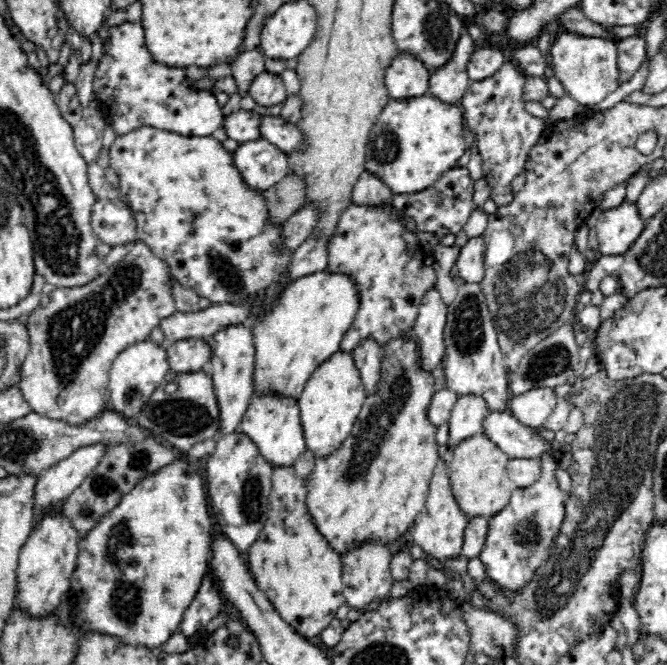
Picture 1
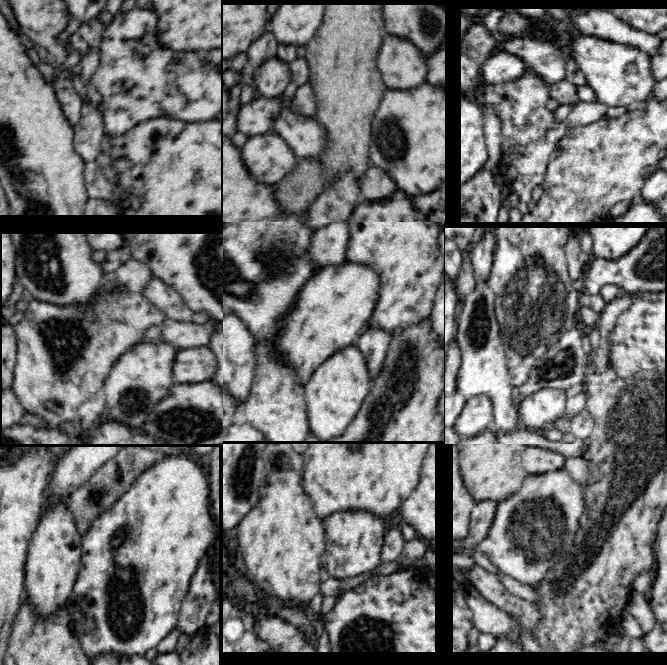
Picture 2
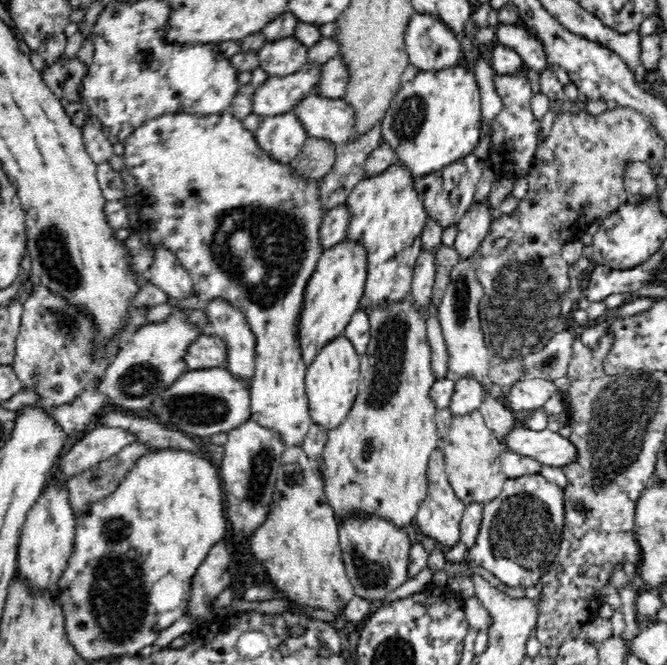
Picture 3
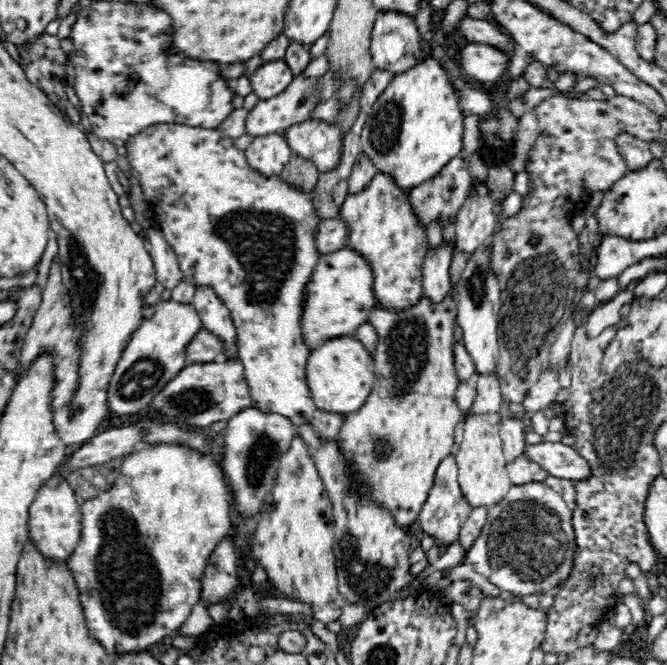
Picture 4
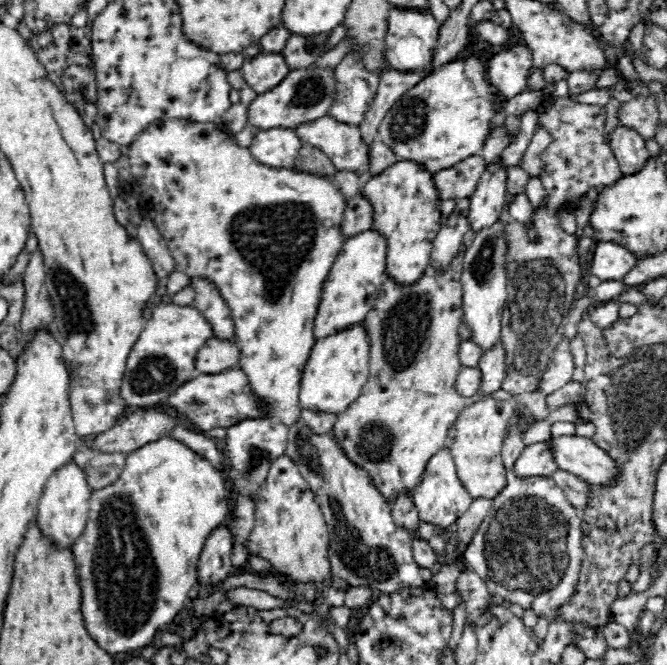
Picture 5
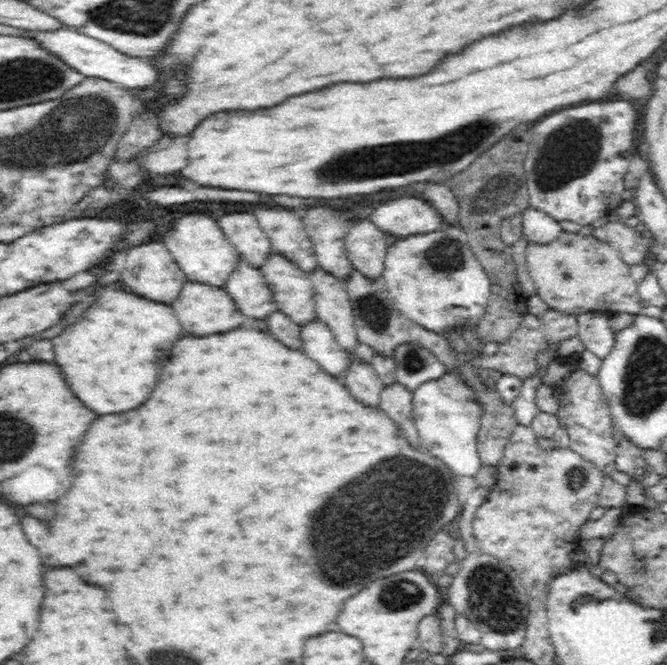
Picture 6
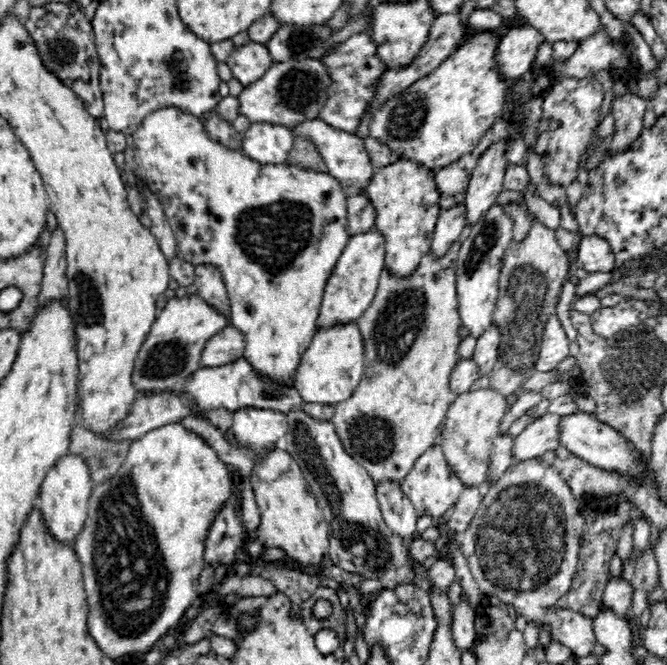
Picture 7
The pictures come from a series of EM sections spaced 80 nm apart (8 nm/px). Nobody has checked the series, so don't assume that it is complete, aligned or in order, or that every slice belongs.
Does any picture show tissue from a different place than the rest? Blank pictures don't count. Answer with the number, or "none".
6

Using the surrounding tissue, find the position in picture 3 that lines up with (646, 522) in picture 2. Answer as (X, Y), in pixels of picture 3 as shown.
(622, 515)

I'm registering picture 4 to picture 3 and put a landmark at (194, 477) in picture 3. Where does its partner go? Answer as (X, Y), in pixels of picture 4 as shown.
(192, 475)

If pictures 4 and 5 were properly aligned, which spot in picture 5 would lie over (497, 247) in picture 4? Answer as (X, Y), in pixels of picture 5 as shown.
(501, 240)

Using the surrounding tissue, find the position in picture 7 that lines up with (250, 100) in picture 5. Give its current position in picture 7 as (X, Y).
(236, 95)

